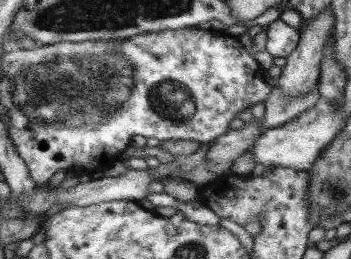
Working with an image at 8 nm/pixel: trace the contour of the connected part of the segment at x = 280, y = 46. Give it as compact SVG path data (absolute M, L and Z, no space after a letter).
M283 20L272 22L267 28L266 50L282 62L297 48L301 37L301 28L291 27Z

